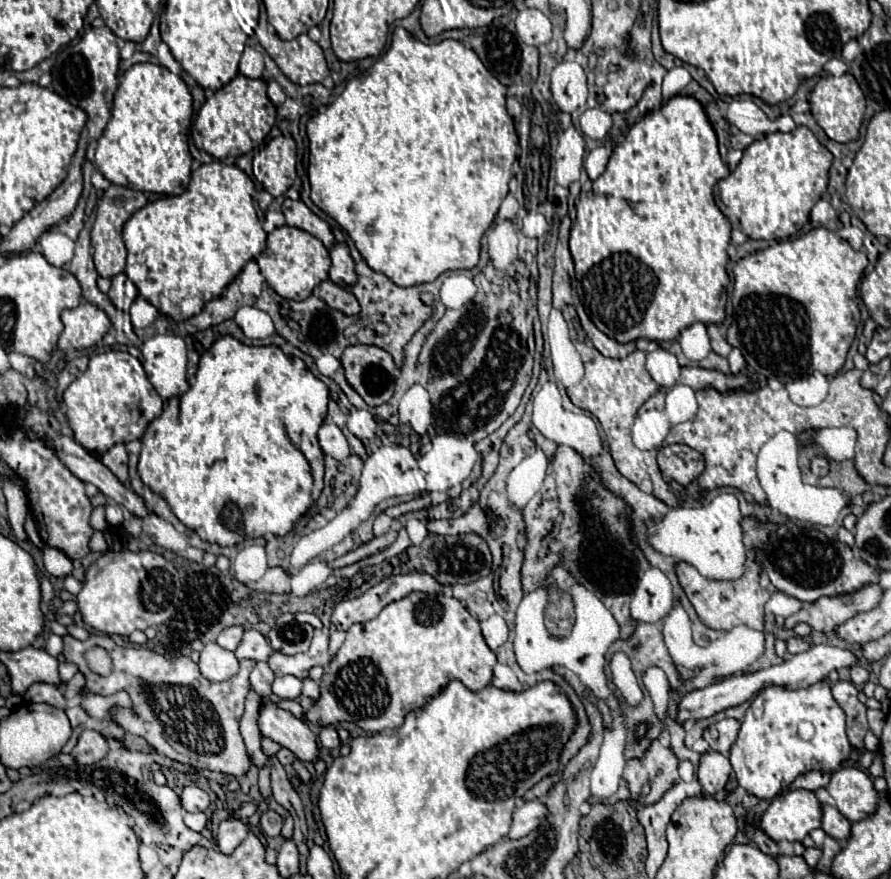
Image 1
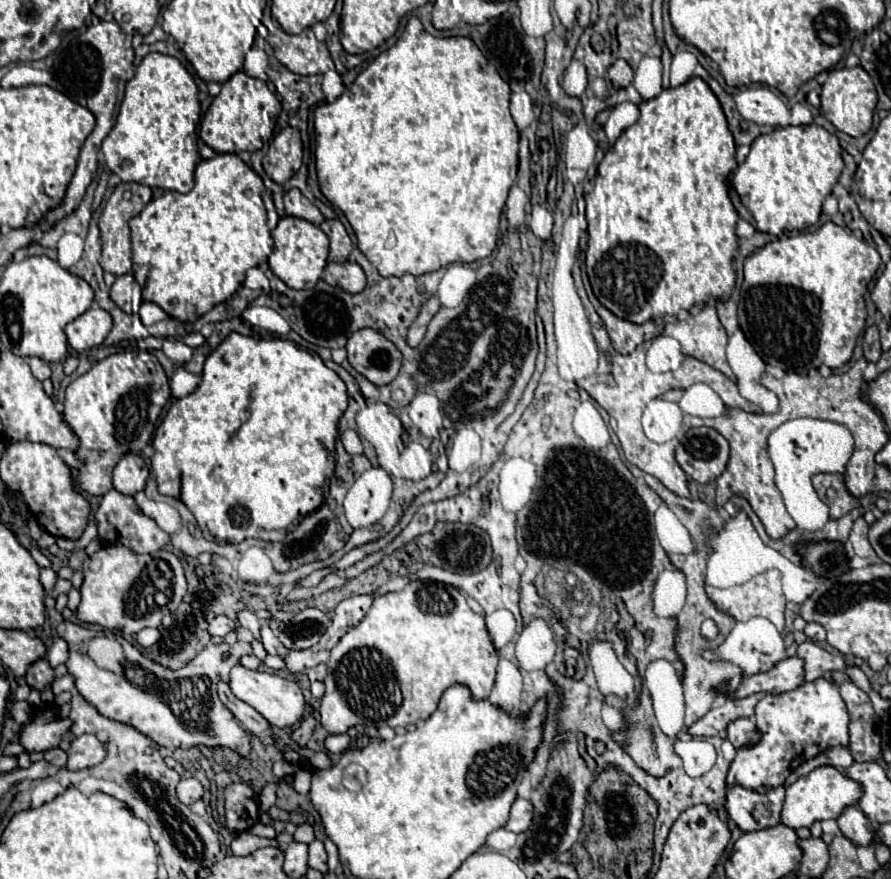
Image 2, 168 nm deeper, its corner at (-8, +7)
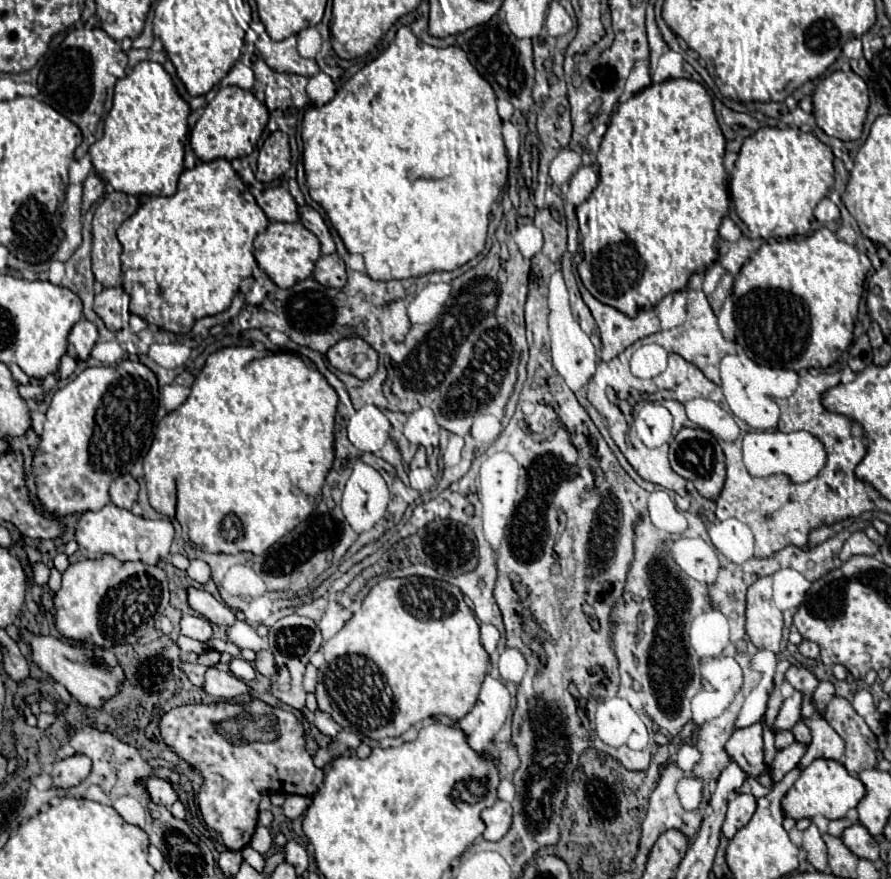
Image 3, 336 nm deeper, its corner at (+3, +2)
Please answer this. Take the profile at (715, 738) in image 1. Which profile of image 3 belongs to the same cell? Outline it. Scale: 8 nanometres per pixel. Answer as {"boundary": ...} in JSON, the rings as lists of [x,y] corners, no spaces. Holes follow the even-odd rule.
{"boundary":[[[755,723],[745,729],[737,729],[725,745],[731,759],[751,777],[759,777],[767,771],[763,761],[763,725]]]}

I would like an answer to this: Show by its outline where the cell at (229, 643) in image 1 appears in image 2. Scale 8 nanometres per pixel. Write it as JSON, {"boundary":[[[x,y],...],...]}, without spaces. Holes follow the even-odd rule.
{"boundary":[[[216,616],[212,622],[210,622],[210,626],[208,626],[208,632],[212,634],[212,636],[226,636],[228,632],[232,632],[232,630],[236,630],[236,622],[234,620],[230,620],[228,616]]]}

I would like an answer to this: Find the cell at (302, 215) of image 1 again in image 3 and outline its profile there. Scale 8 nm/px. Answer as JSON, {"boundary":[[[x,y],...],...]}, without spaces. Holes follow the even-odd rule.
{"boundary":[[[269,187],[257,197],[257,205],[269,221],[297,221],[297,203],[285,187]]]}

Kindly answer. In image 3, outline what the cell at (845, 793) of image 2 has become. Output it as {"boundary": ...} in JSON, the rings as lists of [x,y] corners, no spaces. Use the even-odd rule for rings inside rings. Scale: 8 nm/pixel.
{"boundary":[[[815,759],[807,769],[803,769],[801,777],[787,791],[781,805],[783,811],[793,819],[811,819],[815,815],[825,815],[827,819],[843,819],[847,811],[857,807],[863,797],[865,785],[859,777],[851,775],[843,763],[833,759]]]}

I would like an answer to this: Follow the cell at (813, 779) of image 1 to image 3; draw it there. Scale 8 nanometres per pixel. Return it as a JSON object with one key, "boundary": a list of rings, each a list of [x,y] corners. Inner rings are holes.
{"boundary":[[[741,795],[739,801],[729,801],[727,819],[723,823],[723,835],[727,839],[731,839],[741,827],[745,827],[745,823],[749,823],[755,807],[757,807],[757,803],[755,803],[753,795]]]}

